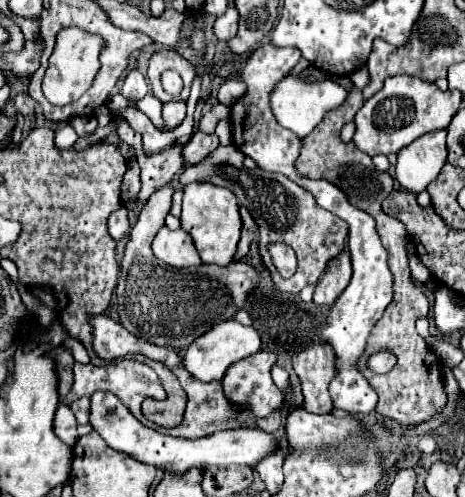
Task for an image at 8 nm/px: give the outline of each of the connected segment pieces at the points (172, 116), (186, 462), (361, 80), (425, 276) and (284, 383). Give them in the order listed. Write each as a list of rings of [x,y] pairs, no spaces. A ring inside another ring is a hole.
[[[165,103],[163,105],[163,119],[165,119],[165,123],[167,123],[167,129],[171,131],[173,127],[177,127],[183,119],[185,119],[185,111],[187,109],[187,105],[185,103]]]
[[[113,393],[91,395],[91,425],[109,443],[109,447],[123,453],[131,453],[139,461],[149,463],[161,471],[173,469],[175,473],[183,473],[183,469],[191,467],[203,469],[209,465],[233,465],[233,463],[255,467],[259,461],[263,461],[265,457],[269,457],[279,449],[279,439],[273,433],[265,433],[261,429],[235,429],[233,433],[215,433],[213,437],[201,437],[193,441],[157,433],[155,429],[141,425],[141,421],[137,421],[133,413],[129,413],[129,409],[125,409],[125,405],[121,405],[121,401],[113,397]]]
[[[366,66],[351,73],[350,79],[357,88],[363,89],[369,83],[369,73],[367,73]]]
[[[409,253],[409,265],[411,265],[411,275],[417,283],[425,283],[425,281],[431,279],[429,269],[421,263],[421,259],[415,253]]]
[[[274,365],[272,367],[271,374],[277,387],[279,387],[281,391],[285,391],[285,389],[289,386],[289,375],[287,371],[277,365]]]

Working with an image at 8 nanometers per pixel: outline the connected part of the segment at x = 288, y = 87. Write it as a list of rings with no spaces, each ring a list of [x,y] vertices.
[[[289,75],[273,87],[271,111],[281,127],[293,131],[299,137],[305,137],[313,131],[313,127],[317,127],[321,123],[321,117],[325,117],[325,113],[329,109],[335,109],[337,105],[341,105],[341,101],[345,101],[345,97],[347,97],[345,87],[341,87],[335,79],[325,79],[317,85],[309,85],[309,81],[303,81],[299,75]]]

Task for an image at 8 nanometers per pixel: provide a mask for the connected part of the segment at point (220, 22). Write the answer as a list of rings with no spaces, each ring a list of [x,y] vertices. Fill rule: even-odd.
[[[229,7],[221,17],[213,21],[213,33],[217,35],[219,41],[229,41],[231,37],[237,35],[237,21],[239,21],[239,11],[235,7]]]

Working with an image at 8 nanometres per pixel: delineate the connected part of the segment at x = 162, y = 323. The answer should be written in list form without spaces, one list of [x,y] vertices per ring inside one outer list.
[[[169,181],[159,187],[143,205],[139,219],[127,239],[115,305],[121,323],[133,335],[147,339],[153,345],[183,351],[195,341],[195,337],[205,333],[209,325],[231,319],[241,307],[241,301],[245,301],[247,295],[259,285],[259,277],[249,263],[229,263],[227,267],[203,263],[197,267],[177,269],[157,261],[157,257],[153,257],[151,253],[149,235],[155,235],[155,231],[165,225],[165,217],[169,215],[173,205],[173,193],[175,189]]]

